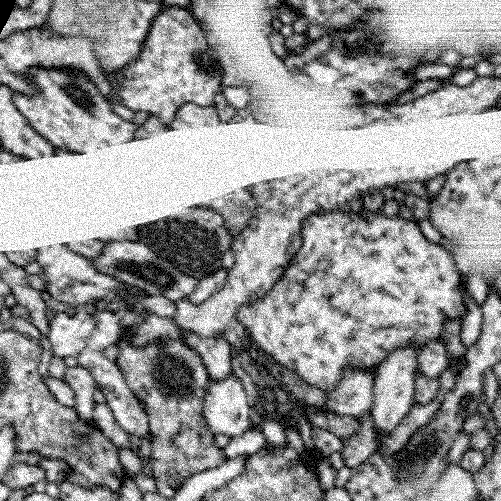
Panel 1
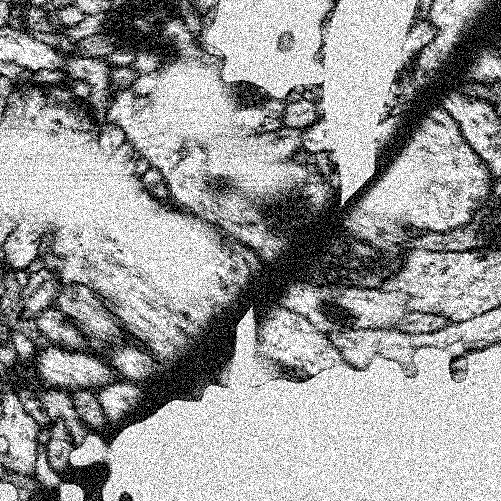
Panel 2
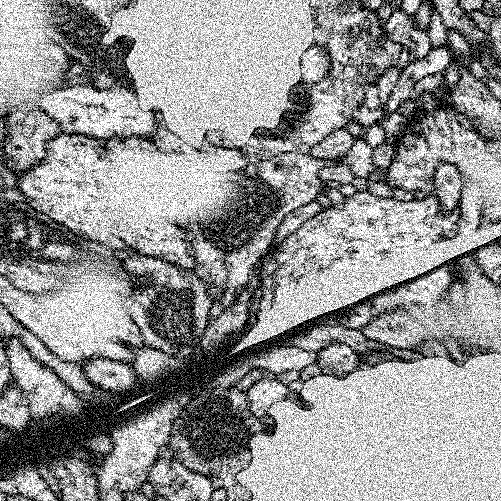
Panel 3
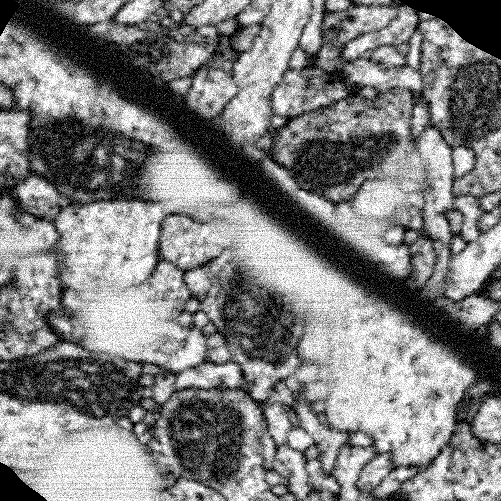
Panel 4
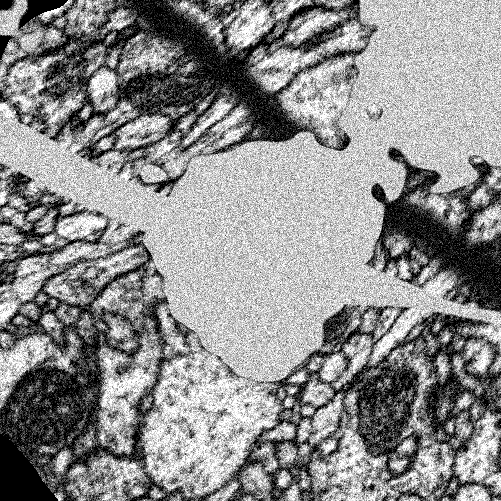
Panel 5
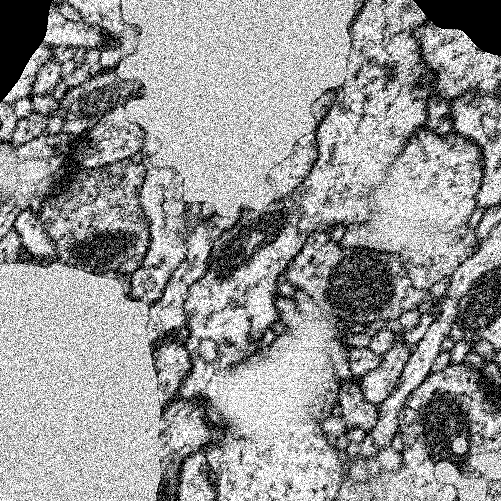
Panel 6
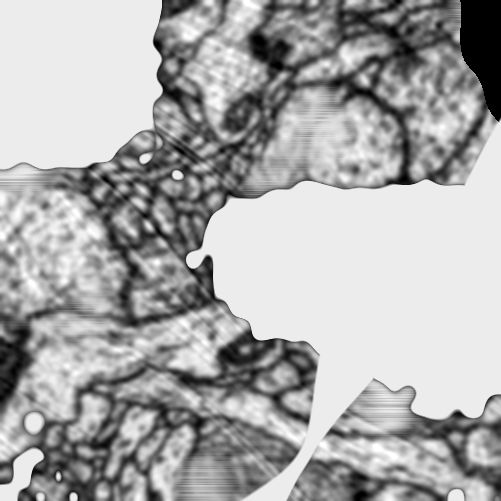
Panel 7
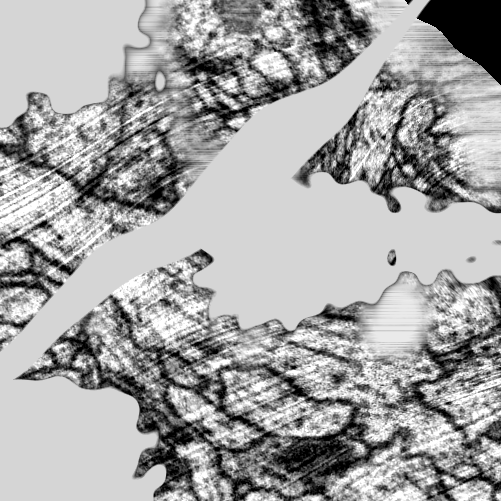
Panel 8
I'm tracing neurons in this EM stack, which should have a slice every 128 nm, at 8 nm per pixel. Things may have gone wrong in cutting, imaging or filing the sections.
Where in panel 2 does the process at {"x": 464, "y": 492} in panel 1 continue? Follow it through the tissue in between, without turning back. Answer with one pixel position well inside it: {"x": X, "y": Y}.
{"x": 15, "y": 448}

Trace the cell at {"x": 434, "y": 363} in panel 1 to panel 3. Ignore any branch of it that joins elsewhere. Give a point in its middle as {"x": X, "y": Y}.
{"x": 397, "y": 332}

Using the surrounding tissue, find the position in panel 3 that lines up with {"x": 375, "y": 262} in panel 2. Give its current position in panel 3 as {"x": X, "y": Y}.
{"x": 132, "y": 310}

